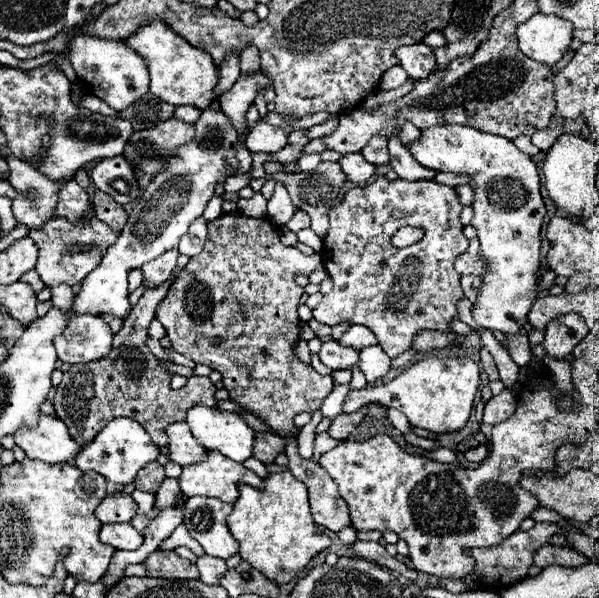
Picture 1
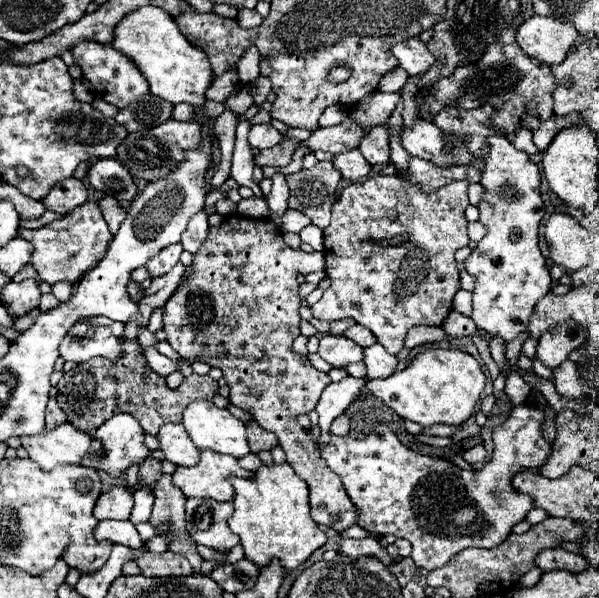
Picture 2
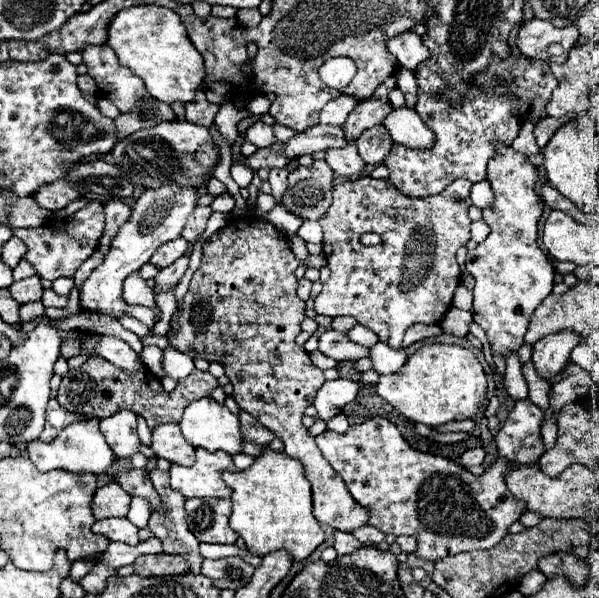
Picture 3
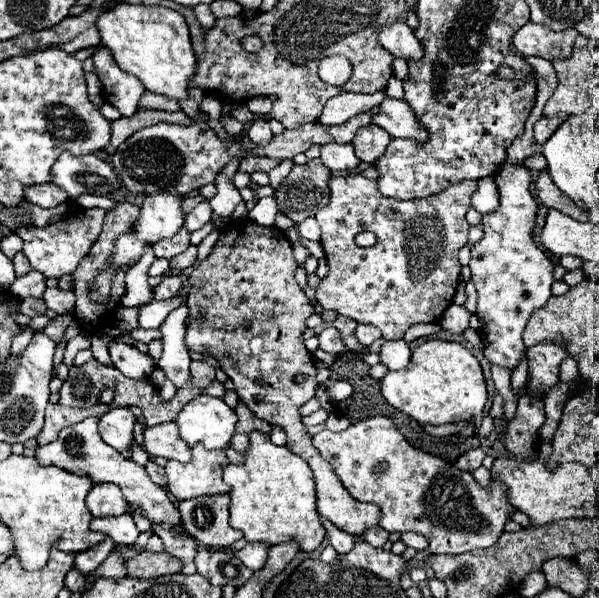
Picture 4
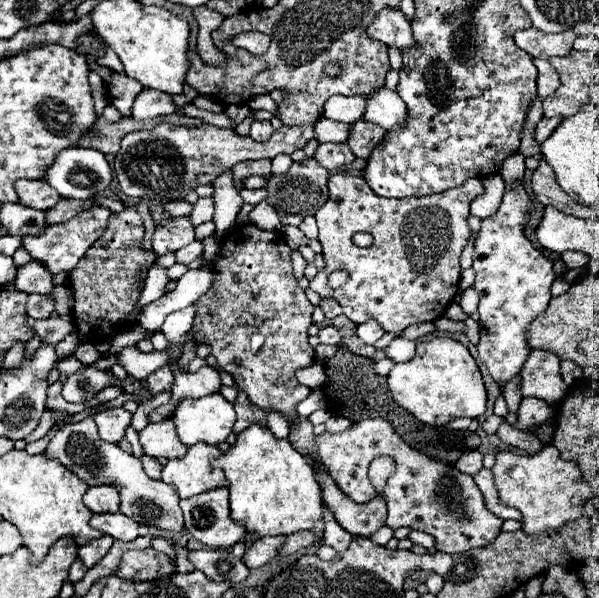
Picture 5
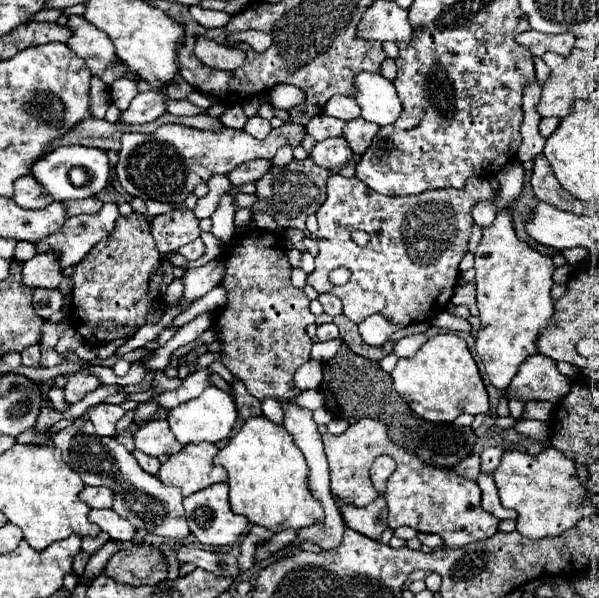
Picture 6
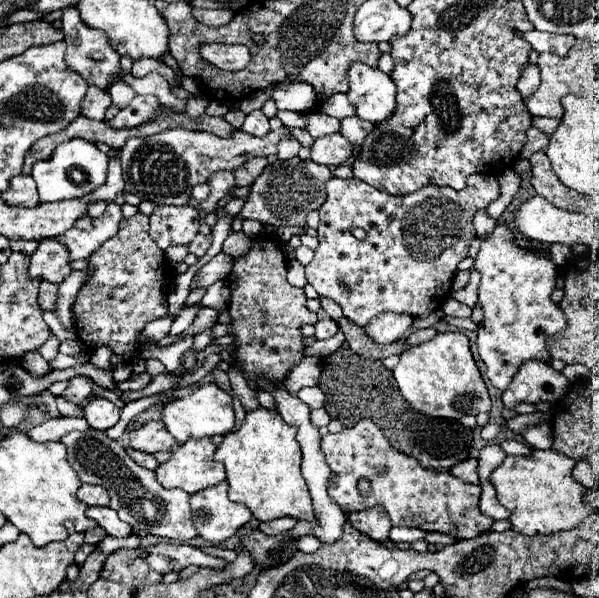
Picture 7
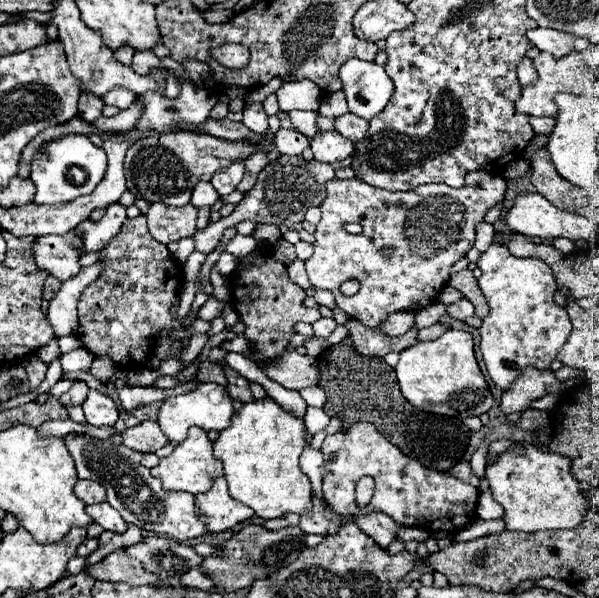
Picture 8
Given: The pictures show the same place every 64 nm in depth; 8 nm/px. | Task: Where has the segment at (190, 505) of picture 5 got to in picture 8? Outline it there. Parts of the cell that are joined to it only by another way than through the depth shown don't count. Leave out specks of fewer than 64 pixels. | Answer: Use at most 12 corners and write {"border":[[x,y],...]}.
{"border":[[222,476],[196,506],[210,534],[254,516],[232,500]]}

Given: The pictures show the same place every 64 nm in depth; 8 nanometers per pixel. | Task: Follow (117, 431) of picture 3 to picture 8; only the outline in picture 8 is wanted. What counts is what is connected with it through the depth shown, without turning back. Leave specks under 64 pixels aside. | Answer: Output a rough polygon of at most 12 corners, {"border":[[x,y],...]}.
{"border":[[94,388],[82,410],[92,426],[114,426],[114,400]]}

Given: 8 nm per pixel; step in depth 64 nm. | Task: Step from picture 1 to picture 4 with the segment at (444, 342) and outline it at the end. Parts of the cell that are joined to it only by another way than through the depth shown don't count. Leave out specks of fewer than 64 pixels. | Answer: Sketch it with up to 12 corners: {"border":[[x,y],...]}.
{"border":[[414,324],[406,330],[406,342],[440,332],[440,324]]}

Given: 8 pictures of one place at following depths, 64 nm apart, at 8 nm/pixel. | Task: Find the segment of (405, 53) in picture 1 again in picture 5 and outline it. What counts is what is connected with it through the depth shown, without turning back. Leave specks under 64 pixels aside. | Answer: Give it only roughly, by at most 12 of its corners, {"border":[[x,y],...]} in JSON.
{"border":[[384,8],[368,36],[396,48],[414,44],[400,8]]}

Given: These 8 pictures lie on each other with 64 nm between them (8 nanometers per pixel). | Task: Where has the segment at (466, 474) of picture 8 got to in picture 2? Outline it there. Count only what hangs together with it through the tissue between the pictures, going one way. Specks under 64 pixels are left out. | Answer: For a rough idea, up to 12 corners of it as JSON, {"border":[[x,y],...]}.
{"border":[[484,446],[466,450],[462,458],[468,464],[484,462]]}

